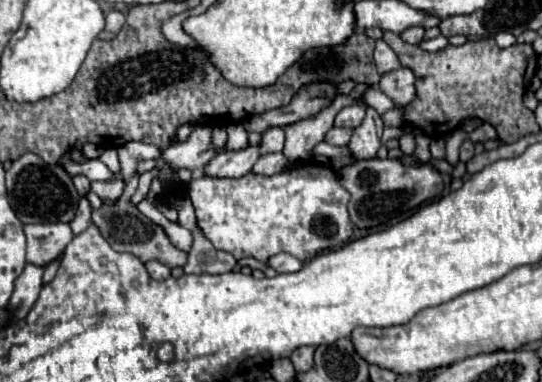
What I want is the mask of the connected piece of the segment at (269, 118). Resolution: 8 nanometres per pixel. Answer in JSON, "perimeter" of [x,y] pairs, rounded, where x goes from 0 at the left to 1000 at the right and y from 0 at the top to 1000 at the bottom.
{"perimeter":[[[577,217],[559,228],[533,275],[511,280],[500,291],[489,291],[482,301],[463,301],[448,317],[448,332],[456,343],[485,348],[496,332],[530,332],[544,317],[555,317],[563,306],[574,306],[589,296],[596,280],[603,280],[618,259],[618,228],[607,217]]]}

